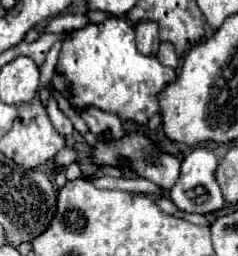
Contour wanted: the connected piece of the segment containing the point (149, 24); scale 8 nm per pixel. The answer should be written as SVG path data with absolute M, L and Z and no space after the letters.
M139 21L135 25L137 31L137 49L143 55L155 55L157 47L159 47L159 29L155 21Z

